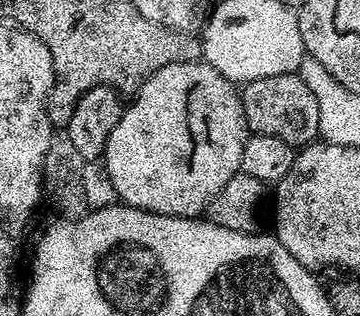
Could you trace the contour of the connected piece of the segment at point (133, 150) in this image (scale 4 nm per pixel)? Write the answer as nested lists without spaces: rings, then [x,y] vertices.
[[[204,59],[188,61],[187,63],[171,63],[171,67],[159,67],[159,71],[155,71],[155,75],[148,77],[130,101],[133,102],[130,105],[128,102],[124,106],[119,123],[115,123],[115,131],[111,131],[111,135],[107,139],[103,158],[107,175],[111,179],[111,183],[115,183],[118,198],[133,209],[145,209],[148,213],[171,215],[172,217],[200,218],[208,210],[209,204],[215,199],[215,195],[219,195],[219,191],[223,191],[223,187],[227,187],[227,179],[231,179],[236,173],[241,172],[243,147],[245,140],[251,134],[243,115],[243,103],[238,86],[227,80],[219,71],[215,71],[215,67],[211,67]]]

